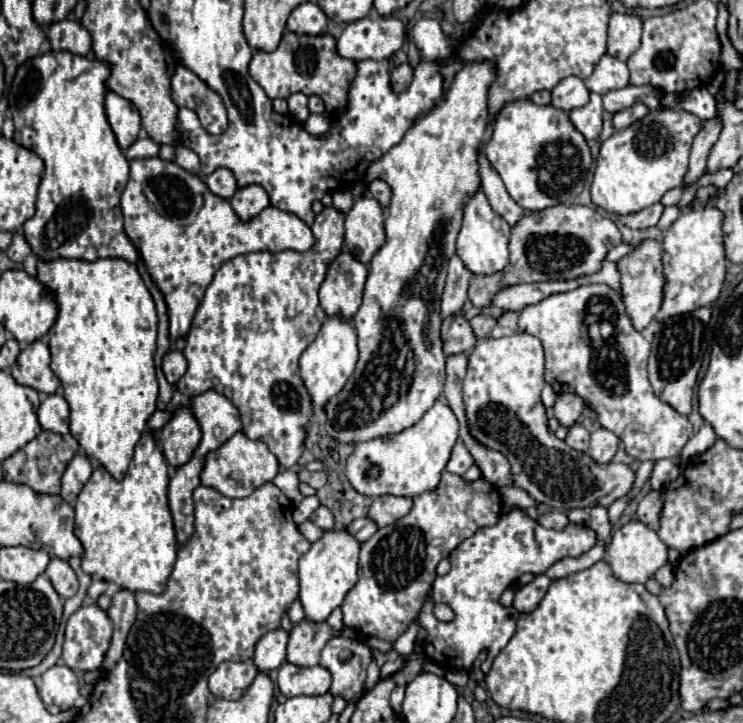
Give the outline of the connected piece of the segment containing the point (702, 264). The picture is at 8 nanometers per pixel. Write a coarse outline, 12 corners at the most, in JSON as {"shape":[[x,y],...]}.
{"shape":[[686,210],[664,236],[670,316],[710,306],[724,284],[724,214]]}

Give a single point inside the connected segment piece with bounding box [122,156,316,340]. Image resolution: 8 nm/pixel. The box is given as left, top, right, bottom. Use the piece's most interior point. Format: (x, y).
(185, 233)

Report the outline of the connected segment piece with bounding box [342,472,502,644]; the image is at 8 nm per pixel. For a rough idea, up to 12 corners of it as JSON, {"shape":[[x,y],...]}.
{"shape":[[442,472],[362,544],[344,626],[394,644],[438,562],[494,526],[484,478]]}

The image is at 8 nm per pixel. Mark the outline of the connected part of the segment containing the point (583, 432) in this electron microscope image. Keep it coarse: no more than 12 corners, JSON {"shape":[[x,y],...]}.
{"shape":[[574,424],[566,444],[574,450],[588,450],[588,430]]}

